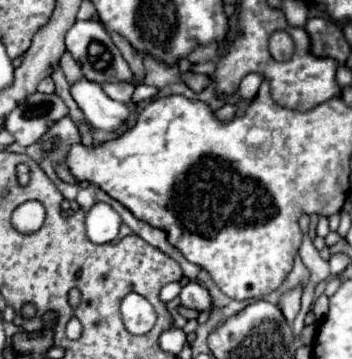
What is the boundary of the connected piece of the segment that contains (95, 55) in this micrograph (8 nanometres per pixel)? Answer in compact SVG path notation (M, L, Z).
M90 19L90 21L76 21L70 31L66 33L66 49L72 53L76 63L80 65L82 73L86 79L94 83L104 83L104 81L132 81L132 71L124 57L120 57L120 51L112 43L110 35L102 27L100 21Z

